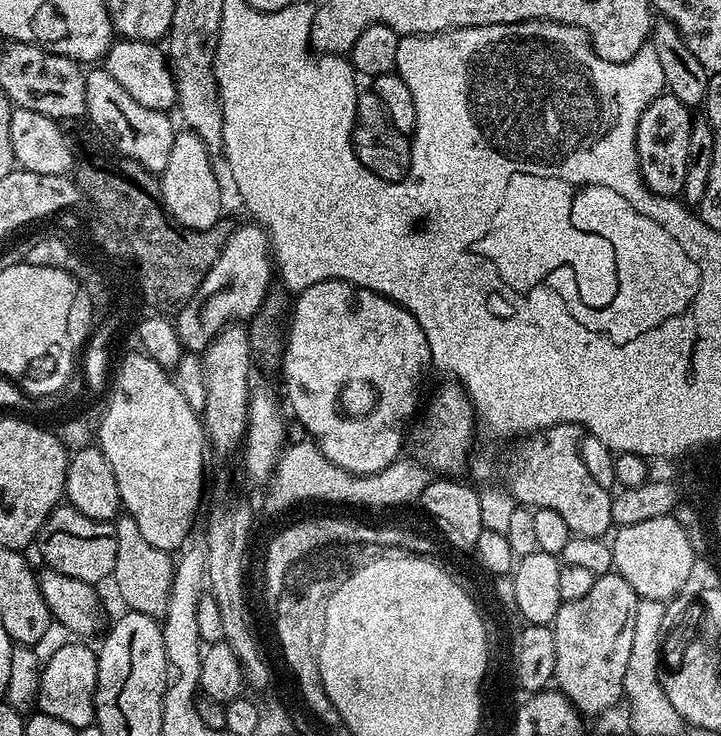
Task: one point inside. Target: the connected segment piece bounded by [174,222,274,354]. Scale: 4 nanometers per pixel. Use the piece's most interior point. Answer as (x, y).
(235, 287)

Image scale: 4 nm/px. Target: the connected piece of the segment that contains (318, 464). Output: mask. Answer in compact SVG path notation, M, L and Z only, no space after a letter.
M292 442L280 453L280 460L276 464L276 471L270 477L268 488L268 504L272 508L288 508L299 500L333 500L340 504L365 504L368 508L396 508L399 504L415 505L420 499L426 483L426 468L419 462L404 464L397 462L386 466L386 470L378 470L369 476L355 476L353 472L342 470L334 466L311 442Z

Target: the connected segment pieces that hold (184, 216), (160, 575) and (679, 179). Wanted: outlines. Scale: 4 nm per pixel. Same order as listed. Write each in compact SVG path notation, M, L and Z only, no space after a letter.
M187 130L177 131L174 146L170 146L170 162L166 162L166 170L159 173L159 199L166 209L167 215L179 227L194 231L206 230L214 226L222 218L220 212L224 208L224 196L220 193L220 180L212 169L213 157L198 134Z
M121 514L114 523L118 538L118 558L114 558L111 579L116 580L116 588L124 599L123 607L147 616L163 617L170 598L170 586L174 582L173 557L158 550L158 546L150 546L150 542L142 538L142 530L138 530L138 522L134 522L132 516Z
M661 94L658 98L654 98L654 102L646 106L638 122L636 149L638 150L638 166L644 184L654 195L673 198L681 195L693 121L693 113L688 107L670 94Z

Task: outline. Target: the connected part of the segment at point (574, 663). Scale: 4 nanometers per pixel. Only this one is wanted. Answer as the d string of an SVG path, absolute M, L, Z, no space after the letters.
M610 571L604 576L597 576L594 586L590 586L590 591L588 591L583 598L563 601L558 610L558 614L551 622L550 627L554 634L555 687L572 703L576 711L583 714L585 717L596 716L599 712L608 712L616 703L621 703L624 694L624 679L626 678L626 661L630 659L630 646L634 643L634 614L636 613L637 603L638 597L634 590L634 586L630 586L630 582L626 582L626 578L617 576L615 571Z

